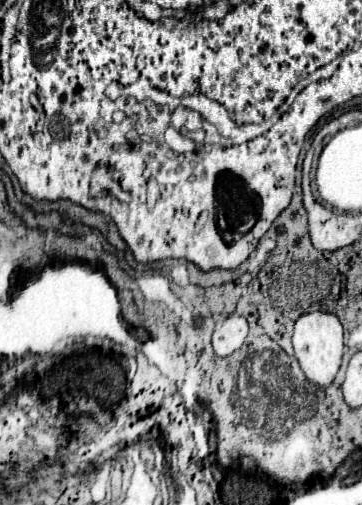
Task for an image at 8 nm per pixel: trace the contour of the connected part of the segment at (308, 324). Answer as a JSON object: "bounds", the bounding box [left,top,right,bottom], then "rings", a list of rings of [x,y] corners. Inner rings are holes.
{"bounds":[293,310,343,388],"rings":[[[323,310],[299,316],[293,326],[293,352],[309,382],[317,384],[319,388],[329,386],[341,366],[341,356],[343,356],[343,326],[339,318]]]}

